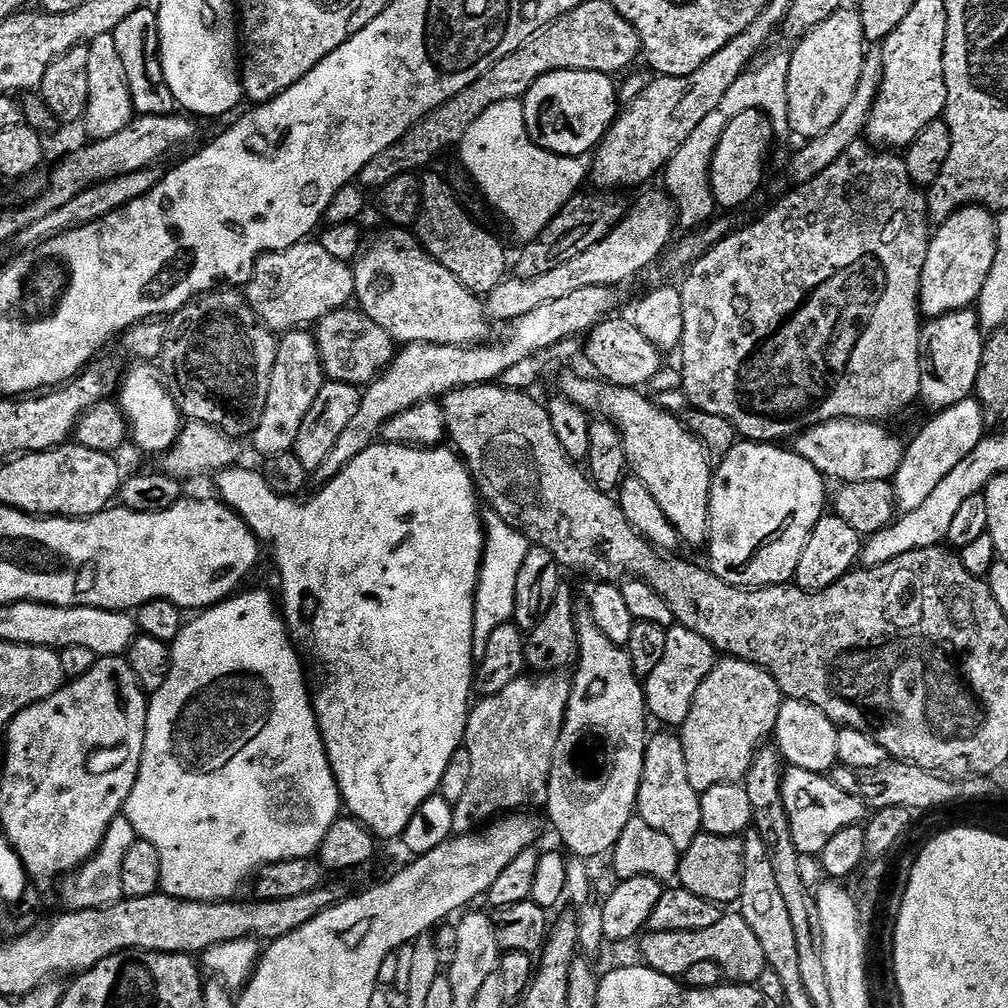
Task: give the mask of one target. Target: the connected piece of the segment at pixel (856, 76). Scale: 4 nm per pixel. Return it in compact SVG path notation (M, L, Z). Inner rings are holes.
M845 6L826 22L814 26L806 35L799 37L797 48L791 49L790 58L790 126L798 137L811 138L830 130L842 110L854 98L858 82L862 78L862 66L866 55L866 41L859 11Z

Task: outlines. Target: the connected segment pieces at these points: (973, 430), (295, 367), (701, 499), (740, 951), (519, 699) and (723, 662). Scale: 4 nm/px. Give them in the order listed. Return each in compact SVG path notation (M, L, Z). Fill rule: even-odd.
M975 398L958 402L933 416L936 417L912 441L907 441L902 466L894 477L896 506L901 513L918 510L918 506L934 494L938 482L942 482L942 478L946 478L946 474L950 474L950 470L954 470L954 466L958 466L958 462L962 462L986 435L982 406Z
M293 330L279 337L274 358L274 374L270 374L270 394L266 394L266 410L262 422L252 431L250 443L261 452L261 457L277 456L291 452L296 447L298 430L302 421L310 414L318 390L326 382L324 363L320 361L320 351L315 335L308 330Z
M564 376L560 380L559 391L582 406L585 412L599 414L615 423L624 442L631 471L646 482L650 494L658 498L658 506L666 510L666 516L678 530L681 541L685 545L703 545L708 538L708 507L714 468L700 439L688 431L679 415L665 411L651 399L648 401L643 391L617 388L599 379L591 379Z
M725 914L718 922L714 922L714 926L706 926L706 930L648 932L639 944L640 952L644 955L643 963L647 967L677 978L684 978L691 968L696 968L709 960L710 963L724 968L725 974L732 979L729 981L740 986L752 986L760 982L756 980L762 979L764 972L766 976L768 968L766 950L762 950L758 934L754 934L754 930L739 914Z
M560 672L525 674L506 690L471 705L463 743L470 752L470 784L453 807L453 833L471 833L472 820L488 822L501 814L532 810L535 804L547 805L554 746L562 734L571 693L571 679Z
M735 658L717 659L710 674L706 674L706 682L698 686L698 694L694 694L694 706L690 706L690 714L678 732L682 750L686 750L686 774L696 792L710 790L710 786L739 784L747 777L756 753L767 741L764 739L767 736L769 739L776 731L778 714L785 699L778 682L766 668Z

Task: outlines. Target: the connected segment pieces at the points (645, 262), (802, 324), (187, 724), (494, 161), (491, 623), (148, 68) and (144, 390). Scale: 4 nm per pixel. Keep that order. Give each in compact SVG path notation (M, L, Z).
M667 191L648 192L636 205L627 209L626 215L614 230L598 246L590 246L586 254L578 254L578 258L570 258L570 262L562 262L562 266L554 266L547 274L538 274L538 278L522 278L513 275L505 278L494 290L487 293L486 311L493 321L511 322L522 318L522 314L530 314L530 310L542 306L545 302L554 302L554 298L566 298L566 294L574 294L574 290L582 290L586 286L621 286L627 280L644 272L656 259L665 255L666 249L673 243L672 231L677 231L678 217L676 206L672 203Z
M858 142L834 162L834 166L826 166L822 174L818 174L813 180L808 180L804 184L793 187L793 192L789 196L784 196L761 220L756 220L753 224L748 224L745 228L737 227L728 233L724 239L719 240L706 255L698 258L695 264L687 269L684 284L679 285L682 294L682 314L684 318L684 329L680 339L678 355L680 355L680 376L684 379L682 390L687 396L687 403L695 411L705 412L706 414L718 414L726 418L736 427L737 433L744 440L755 440L757 442L784 442L784 439L795 438L806 429L812 428L815 424L825 424L831 420L871 420L873 422L887 421L887 416L896 416L903 408L908 407L914 400L921 399L920 387L922 386L922 362L920 361L920 330L922 327L922 317L920 314L920 279L922 278L922 268L926 266L928 257L928 241L930 239L930 217L928 215L927 195L917 185L912 183L907 164L903 155L897 154L892 150L881 150L868 142Z
M244 592L233 594L221 604L213 604L211 608L205 608L199 614L187 621L184 629L178 634L178 638L173 640L170 647L172 649L172 669L166 678L166 682L162 682L162 690L151 693L148 701L148 717L146 718L146 738L144 739L144 749L142 750L142 762L138 770L138 778L134 782L134 790L130 790L130 798L124 803L123 815L128 816L128 820L132 823L132 828L137 837L146 842L150 842L155 850L158 850L158 858L161 859L161 878L160 888L163 895L173 896L174 898L182 898L183 900L230 900L241 895L240 886L251 881L261 868L274 862L282 862L283 860L306 860L315 857L320 850L322 838L326 838L326 830L330 830L330 826L334 826L334 822L341 815L342 801L340 799L340 787L336 784L334 778L334 770L330 766L330 758L326 754L326 746L322 742L322 734L320 727L316 721L316 709L314 707L313 697L310 695L310 684L304 681L304 672L306 676L306 668L300 665L302 661L301 653L295 644L292 643L292 637L288 634L288 626L284 623L284 617L281 609L272 601L272 596L268 592Z
M520 100L494 102L470 130L466 130L463 142L458 145L460 160L466 171L472 175L474 183L480 187L485 198L492 203L492 208L521 236L521 241L534 240L538 234L562 210L562 206L581 191L580 188L590 176L588 156L559 156L537 146L532 135L528 133L524 105Z
M489 511L484 516L484 557L480 563L480 577L476 587L476 610L474 612L474 650L473 657L478 658L486 650L486 642L490 642L490 634L498 630L498 626L509 623L516 615L516 595L518 594L518 572L522 570L522 562L526 559L530 541L519 528L506 523L497 512Z
M145 6L134 10L130 18L125 18L122 26L115 30L118 54L122 54L122 64L126 66L126 76L132 94L132 104L141 116L171 116L178 105L160 61L160 18L155 7Z
M136 362L131 366L133 368L129 372L127 369L118 389L118 403L124 409L124 417L128 419L131 443L136 443L144 452L163 454L180 436L182 413L176 405L171 387L166 383L163 367L152 362Z

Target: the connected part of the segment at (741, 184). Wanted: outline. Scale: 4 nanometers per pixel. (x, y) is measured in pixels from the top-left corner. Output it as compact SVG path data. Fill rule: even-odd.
M757 108L738 114L738 118L726 126L726 134L722 134L712 159L712 193L721 209L736 208L759 190L760 179L764 176L764 159L768 156L768 143L773 143L773 140L772 121Z

